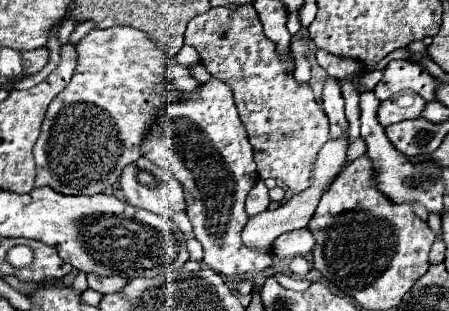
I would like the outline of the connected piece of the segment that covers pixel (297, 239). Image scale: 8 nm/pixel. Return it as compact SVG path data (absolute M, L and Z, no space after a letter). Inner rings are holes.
M307 228L303 230L295 230L295 232L287 232L283 236L279 236L271 248L271 252L277 258L293 258L293 256L305 256L311 252L315 240L311 236L311 232Z

